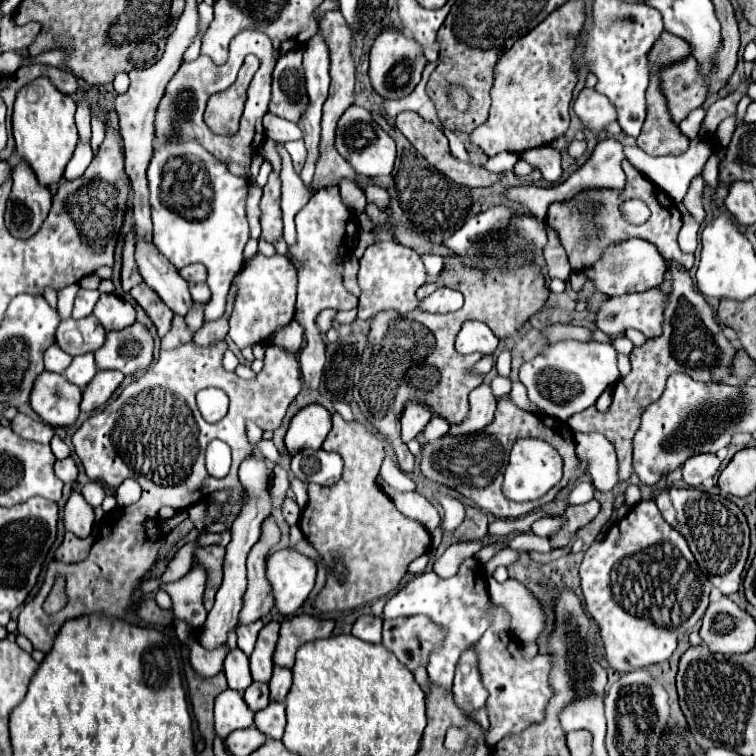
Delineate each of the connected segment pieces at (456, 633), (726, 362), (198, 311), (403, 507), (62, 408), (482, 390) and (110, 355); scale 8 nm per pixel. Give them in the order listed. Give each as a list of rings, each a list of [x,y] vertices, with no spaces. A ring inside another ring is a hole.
[[[473,557],[461,563],[457,575],[449,579],[441,579],[433,571],[417,575],[413,581],[409,581],[401,591],[397,591],[385,605],[383,619],[397,619],[405,615],[429,615],[437,625],[447,627],[447,637],[441,649],[437,649],[431,655],[427,673],[429,679],[443,689],[451,689],[453,683],[453,671],[455,665],[465,651],[467,645],[477,643],[483,633],[487,631],[487,605],[491,605],[489,593],[487,593],[487,583],[485,583],[485,569],[483,565]]]
[[[665,261],[665,263],[667,271],[673,277],[673,291],[669,293],[669,307],[665,311],[663,335],[657,339],[649,339],[645,345],[633,349],[631,373],[617,381],[613,389],[613,403],[607,413],[599,413],[595,407],[589,407],[587,411],[575,413],[573,417],[567,419],[567,425],[573,431],[583,431],[583,433],[597,431],[615,445],[621,481],[627,481],[629,475],[633,473],[631,451],[633,451],[633,435],[639,427],[639,417],[643,409],[649,405],[649,401],[655,401],[655,397],[663,393],[667,377],[675,371],[681,371],[697,381],[719,383],[721,377],[731,373],[731,363],[735,357],[735,349],[727,341],[727,337],[721,331],[715,335],[715,325],[717,325],[715,313],[709,307],[709,303],[703,299],[703,295],[695,289],[687,269],[675,261]]]
[[[193,301],[191,303],[191,309],[185,315],[185,321],[187,321],[187,327],[191,329],[191,333],[195,333],[203,325],[203,307],[205,307],[203,303]]]
[[[383,480],[381,481],[382,490],[392,499],[403,515],[419,521],[425,529],[429,529],[429,533],[433,533],[441,525],[441,515],[439,515],[437,507],[429,499],[425,499],[423,495],[419,495],[415,491],[399,493],[399,491],[392,489]]]
[[[43,371],[33,381],[29,405],[49,425],[73,425],[79,417],[79,403],[81,389],[63,375]]]
[[[481,383],[477,389],[473,389],[469,393],[469,413],[467,417],[457,423],[451,425],[449,433],[451,435],[463,435],[463,433],[475,433],[477,429],[487,427],[493,421],[493,411],[495,411],[495,397],[489,385]]]
[[[141,323],[119,331],[109,331],[107,341],[95,351],[99,369],[117,369],[123,375],[147,369],[153,361],[153,337]]]

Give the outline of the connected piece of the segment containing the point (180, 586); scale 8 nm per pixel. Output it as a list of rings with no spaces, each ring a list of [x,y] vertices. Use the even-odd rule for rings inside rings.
[[[195,567],[175,583],[161,583],[161,589],[167,591],[173,599],[175,617],[191,627],[201,627],[207,617],[207,611],[201,601],[201,593],[205,591],[205,581],[207,581],[205,569]]]

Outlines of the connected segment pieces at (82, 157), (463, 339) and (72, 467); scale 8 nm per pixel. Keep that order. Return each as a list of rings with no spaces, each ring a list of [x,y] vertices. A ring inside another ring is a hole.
[[[79,143],[77,149],[75,149],[73,159],[69,161],[69,165],[67,165],[67,169],[65,169],[65,179],[67,179],[67,181],[73,181],[73,179],[83,177],[83,173],[85,173],[85,169],[89,167],[91,159],[93,159],[93,153],[91,153],[89,143]]]
[[[467,321],[459,335],[457,335],[457,343],[455,349],[461,355],[469,355],[469,353],[483,353],[489,355],[497,349],[499,339],[495,337],[495,333],[481,321]]]
[[[71,457],[55,463],[55,475],[57,475],[63,483],[75,483],[75,481],[77,481],[77,473],[79,473],[79,471],[77,471],[77,463],[75,463]]]

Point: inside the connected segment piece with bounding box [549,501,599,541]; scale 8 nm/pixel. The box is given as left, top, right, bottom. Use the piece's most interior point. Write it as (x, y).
(576, 516)

